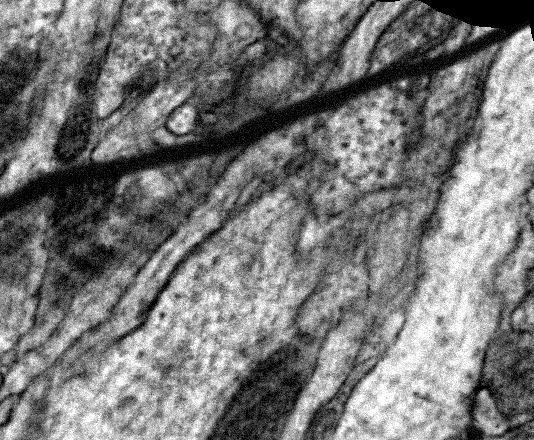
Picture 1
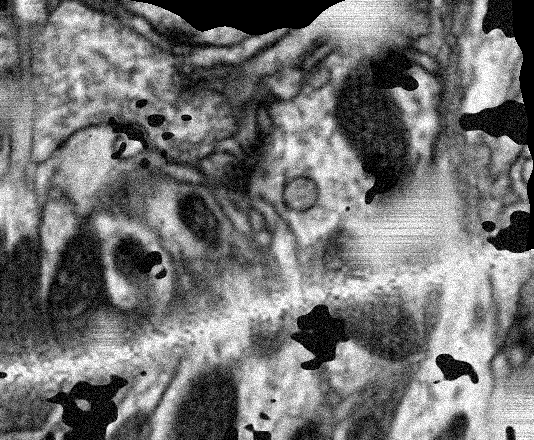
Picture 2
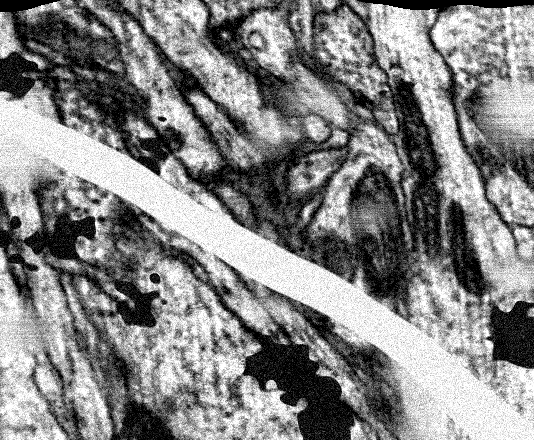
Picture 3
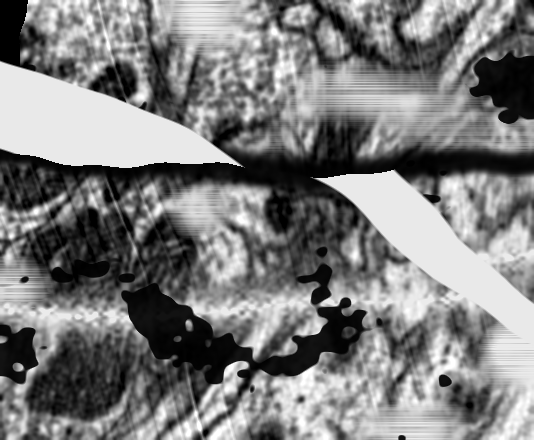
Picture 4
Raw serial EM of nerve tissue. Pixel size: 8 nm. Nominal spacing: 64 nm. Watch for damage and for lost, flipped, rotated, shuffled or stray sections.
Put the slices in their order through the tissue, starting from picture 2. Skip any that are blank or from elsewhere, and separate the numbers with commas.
2, 4, 1, 3

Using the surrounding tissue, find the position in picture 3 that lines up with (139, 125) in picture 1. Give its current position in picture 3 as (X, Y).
(358, 134)

